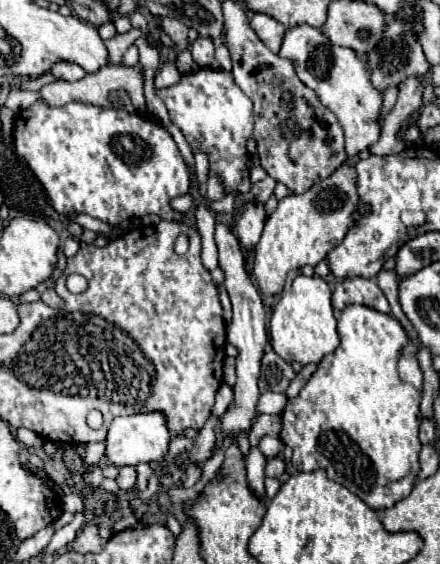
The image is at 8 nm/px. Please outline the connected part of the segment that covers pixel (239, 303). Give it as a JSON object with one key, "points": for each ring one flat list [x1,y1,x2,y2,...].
{"points":[[215,222,215,242,217,242,217,248,219,248,219,268,225,274,225,288,227,288,227,294,231,298,231,306,233,306,233,320,227,326,227,342,233,344,239,350,239,356,237,356,237,384,233,388,235,402,225,412,225,416,221,418,223,432,231,434,231,432,243,432,243,430,251,428,255,418,257,418,257,400,259,400,257,378,259,378,263,348,267,344,267,328,265,328,265,310,263,310,263,304,261,304,261,294,253,286,253,282,251,282,251,278,245,270,245,258,243,258,243,252,241,252,239,240,235,238,235,234,231,232,229,226,225,226,221,222]]}

